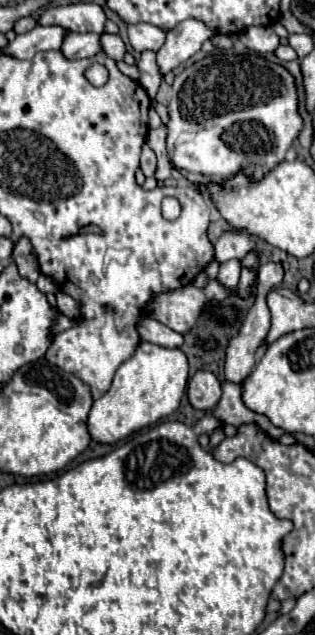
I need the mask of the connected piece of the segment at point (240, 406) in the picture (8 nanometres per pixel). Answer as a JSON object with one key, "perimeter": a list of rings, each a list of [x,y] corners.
{"perimeter":[[[223,382],[223,396],[221,402],[213,408],[215,418],[219,418],[225,424],[233,424],[233,426],[241,426],[245,422],[257,422],[271,438],[281,438],[285,432],[277,426],[273,426],[265,416],[251,412],[243,402],[241,402],[241,386],[233,384],[233,382]]]}

